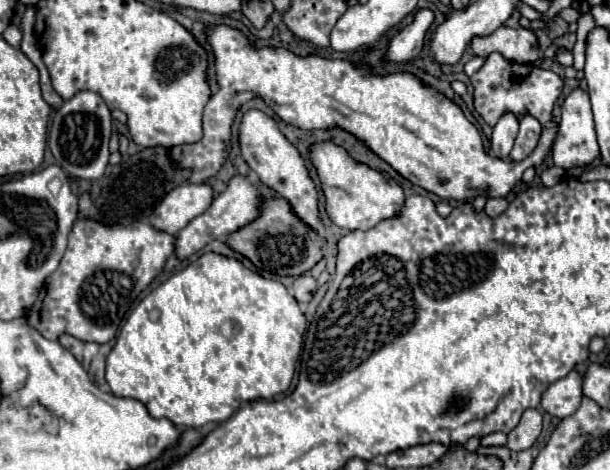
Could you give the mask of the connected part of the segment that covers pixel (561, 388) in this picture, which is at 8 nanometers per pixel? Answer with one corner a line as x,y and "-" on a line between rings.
571,371
567,377
555,381
545,389
541,395
541,409
559,419
573,415
581,405
581,385
583,379

